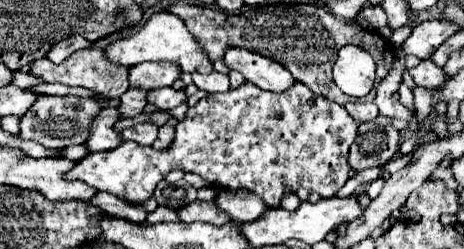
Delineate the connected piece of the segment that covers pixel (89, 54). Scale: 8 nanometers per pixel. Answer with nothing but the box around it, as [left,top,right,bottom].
[29,48,129,98]

